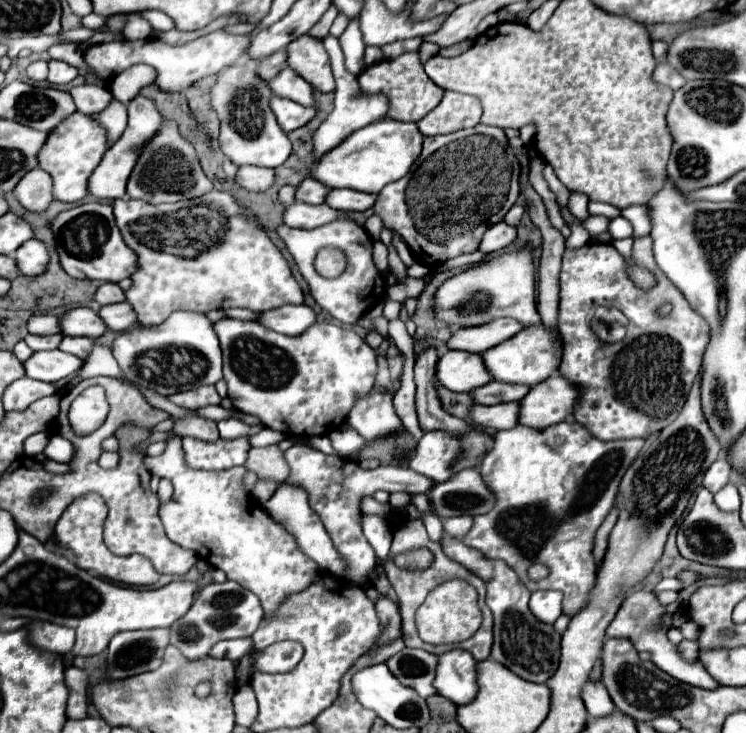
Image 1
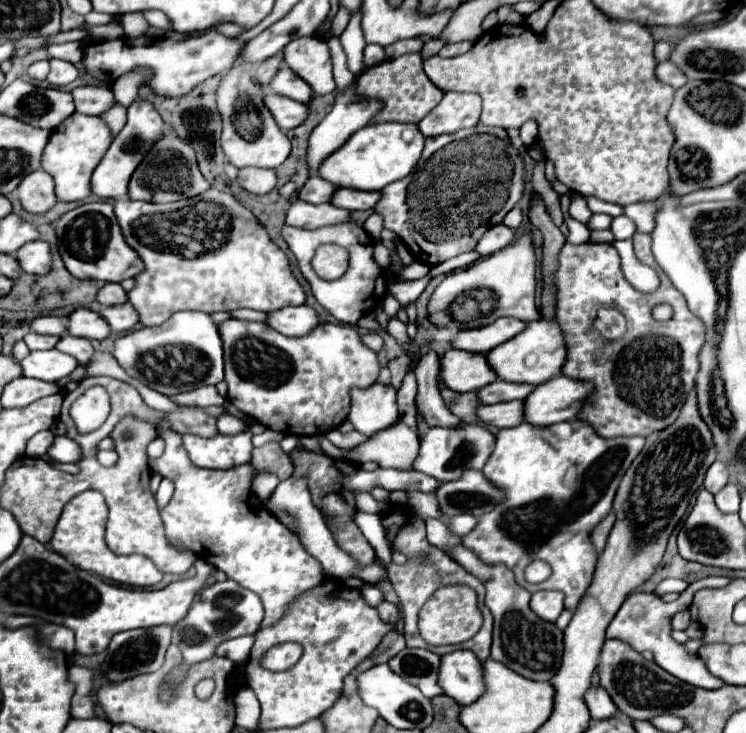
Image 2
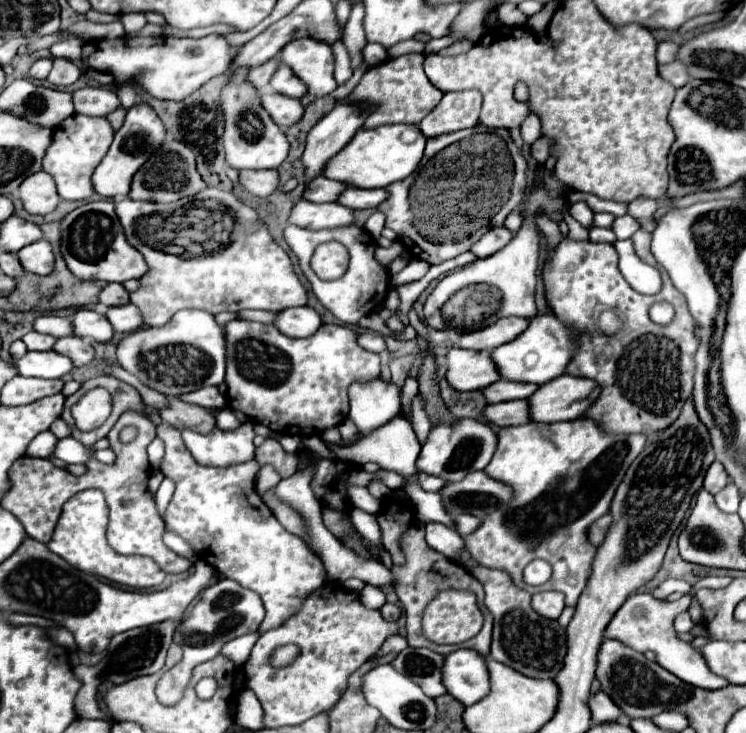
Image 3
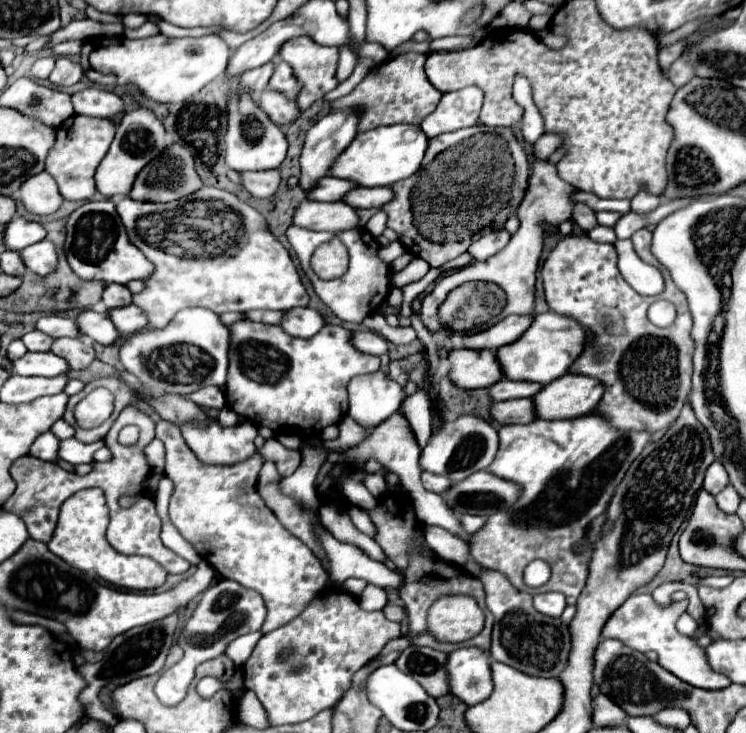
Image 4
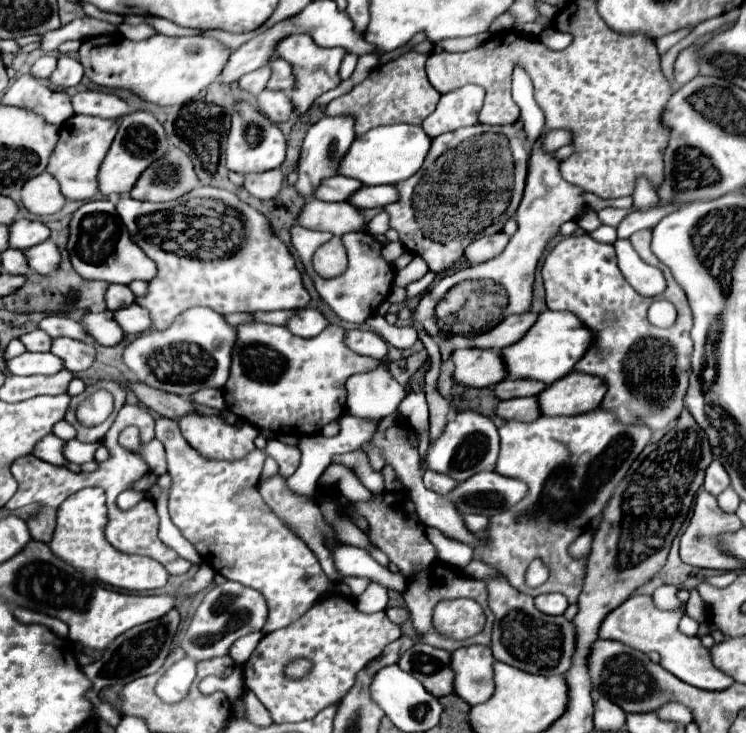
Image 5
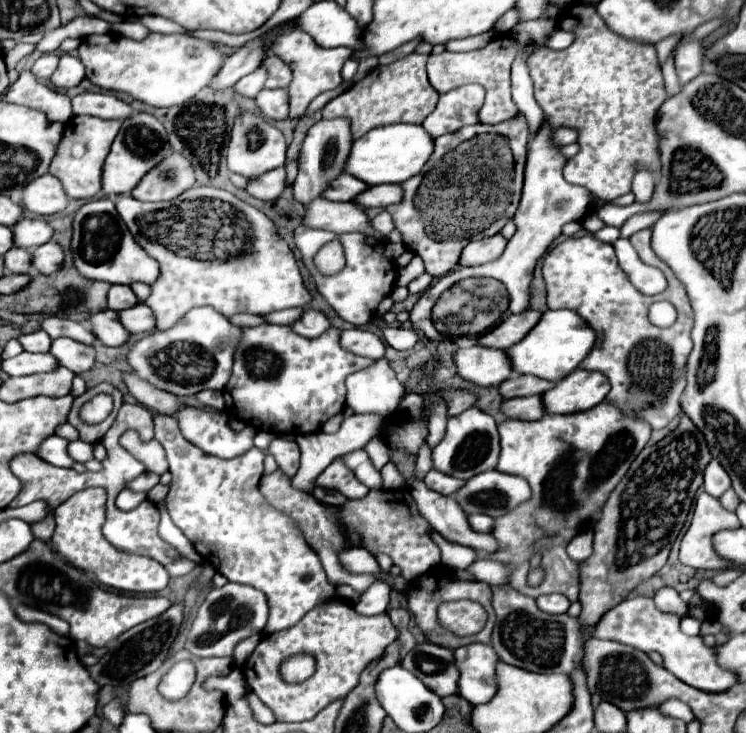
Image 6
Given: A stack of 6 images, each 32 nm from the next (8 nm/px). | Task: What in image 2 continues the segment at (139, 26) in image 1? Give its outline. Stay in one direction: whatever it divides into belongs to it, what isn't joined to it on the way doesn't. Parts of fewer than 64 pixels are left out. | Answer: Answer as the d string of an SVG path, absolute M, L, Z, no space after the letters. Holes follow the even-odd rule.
M124 14L122 28L124 28L126 38L142 38L148 34L150 24L144 20L142 14Z

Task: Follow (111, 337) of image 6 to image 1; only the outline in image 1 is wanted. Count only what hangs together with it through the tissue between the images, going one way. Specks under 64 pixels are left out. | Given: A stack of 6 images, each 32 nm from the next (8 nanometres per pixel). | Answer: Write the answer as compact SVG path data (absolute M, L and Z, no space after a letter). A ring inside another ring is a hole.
M72 308L66 310L60 316L60 332L64 336L90 336L90 338L100 338L104 334L106 326L98 318L98 314L92 308Z

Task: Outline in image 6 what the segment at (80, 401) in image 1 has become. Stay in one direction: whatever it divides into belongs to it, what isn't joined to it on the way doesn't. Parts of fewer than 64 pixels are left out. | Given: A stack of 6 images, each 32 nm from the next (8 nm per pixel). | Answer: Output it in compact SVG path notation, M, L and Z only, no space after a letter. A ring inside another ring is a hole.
M96 394L92 400L88 400L80 408L80 418L86 424L100 424L102 420L108 418L110 412L112 412L112 396L110 394ZM92 416L96 418L96 422L92 422Z

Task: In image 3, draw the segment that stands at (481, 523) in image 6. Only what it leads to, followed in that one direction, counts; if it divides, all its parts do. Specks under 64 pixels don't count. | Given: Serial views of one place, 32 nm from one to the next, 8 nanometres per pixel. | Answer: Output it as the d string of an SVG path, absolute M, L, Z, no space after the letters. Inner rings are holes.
M462 514L462 516L456 516L454 518L454 530L460 534L460 536L468 536L470 532L474 532L480 524L480 518L472 516L472 514Z

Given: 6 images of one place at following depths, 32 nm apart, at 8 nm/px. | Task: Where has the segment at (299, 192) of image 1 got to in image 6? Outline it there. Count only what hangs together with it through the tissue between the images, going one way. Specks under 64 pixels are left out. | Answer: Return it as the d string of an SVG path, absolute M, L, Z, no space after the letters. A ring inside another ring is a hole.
M342 174L338 178L334 178L332 182L328 182L328 186L324 188L322 192L322 198L326 200L344 200L344 202L350 202L354 200L356 194L360 194L362 190L366 190L368 186L364 186L364 182L360 182L358 178L354 176L348 176L348 174Z

